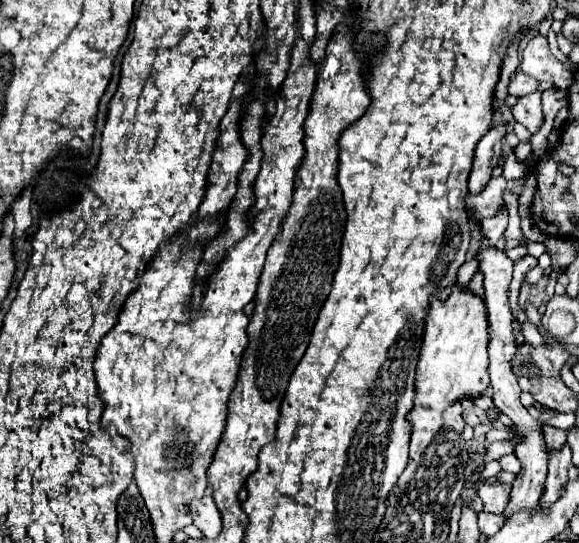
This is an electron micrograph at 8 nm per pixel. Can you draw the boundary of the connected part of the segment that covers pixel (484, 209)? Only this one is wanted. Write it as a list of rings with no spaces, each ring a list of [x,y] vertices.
[[[492,178],[488,182],[488,186],[484,188],[484,192],[480,192],[476,198],[472,196],[466,196],[466,208],[472,208],[474,214],[478,218],[486,218],[486,216],[492,216],[496,214],[496,210],[504,204],[502,200],[502,190],[512,190],[516,196],[520,196],[520,190],[522,190],[522,182],[508,182],[504,178]]]

